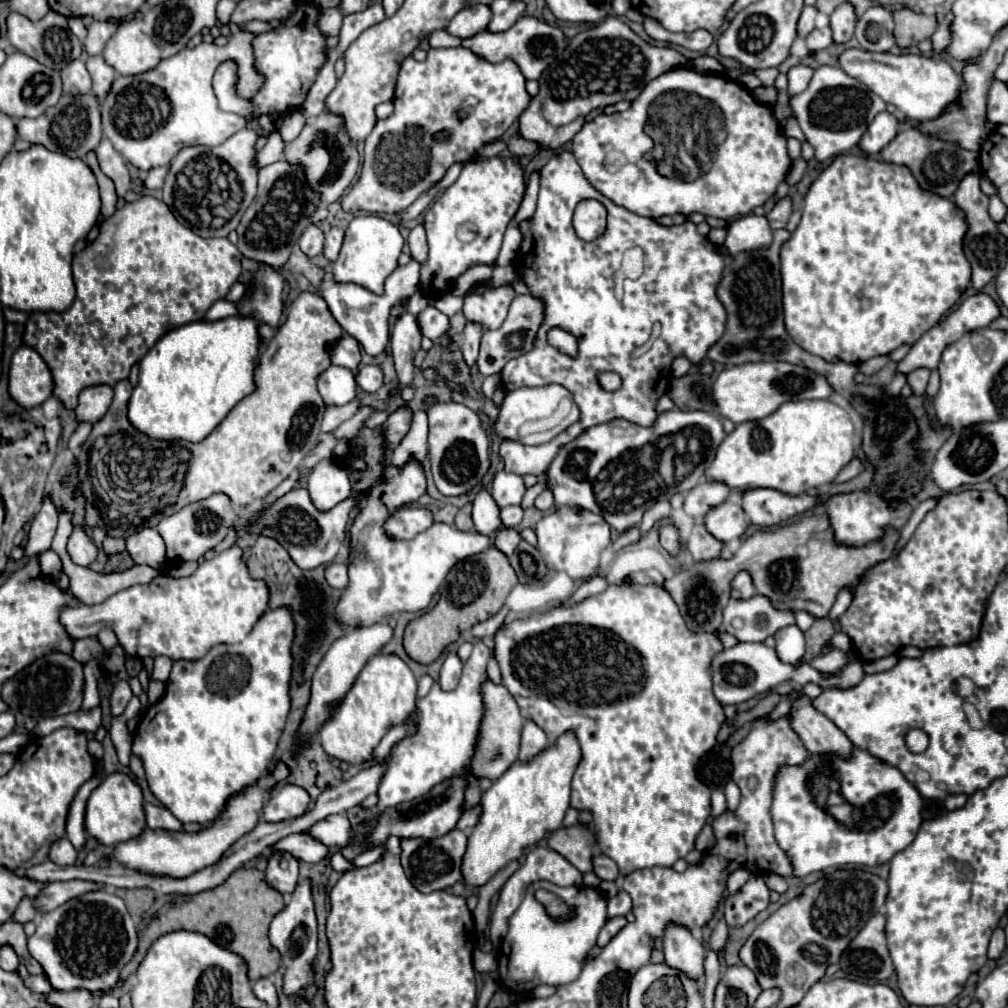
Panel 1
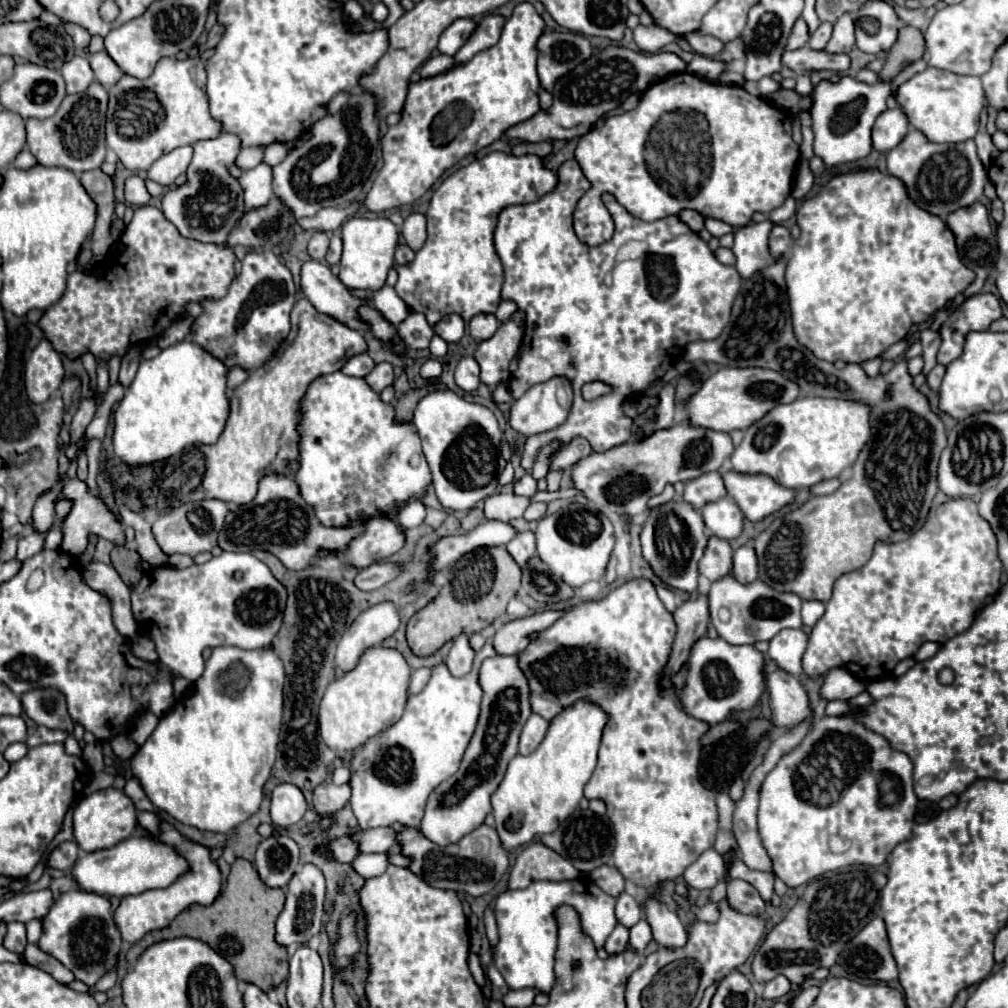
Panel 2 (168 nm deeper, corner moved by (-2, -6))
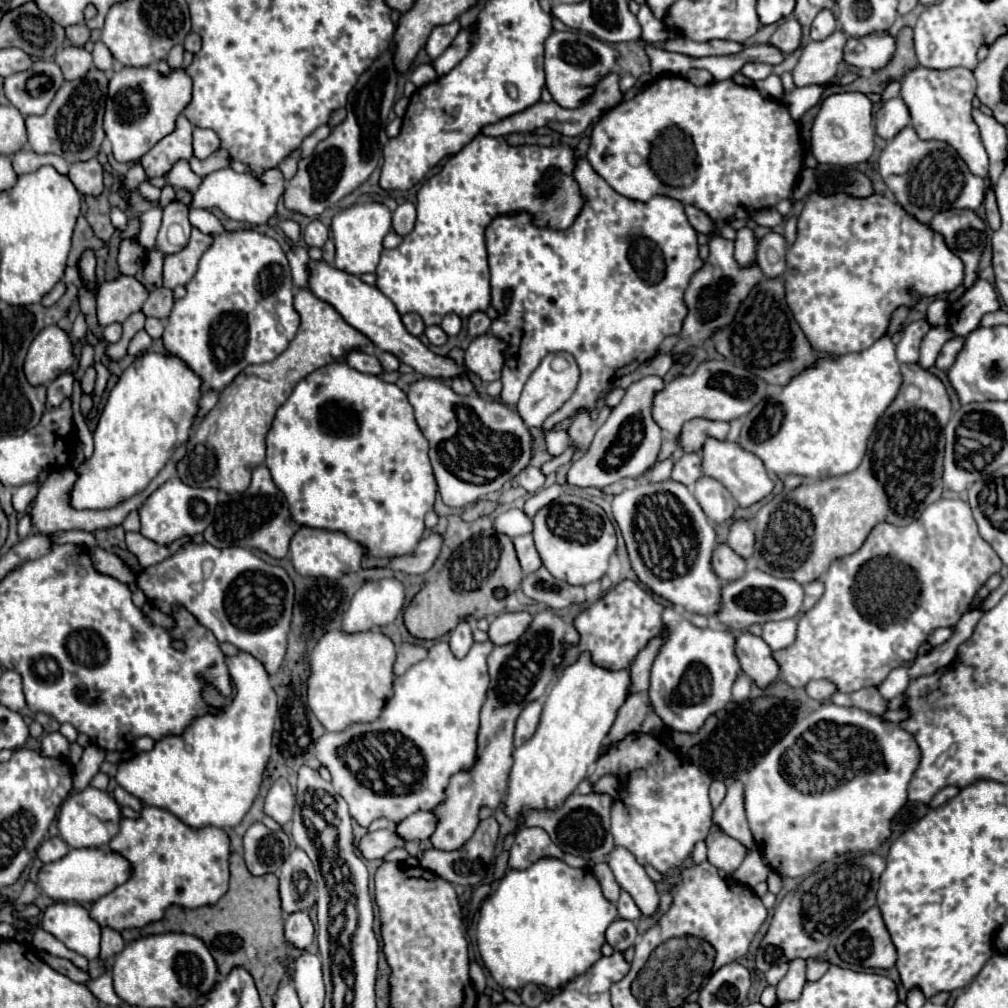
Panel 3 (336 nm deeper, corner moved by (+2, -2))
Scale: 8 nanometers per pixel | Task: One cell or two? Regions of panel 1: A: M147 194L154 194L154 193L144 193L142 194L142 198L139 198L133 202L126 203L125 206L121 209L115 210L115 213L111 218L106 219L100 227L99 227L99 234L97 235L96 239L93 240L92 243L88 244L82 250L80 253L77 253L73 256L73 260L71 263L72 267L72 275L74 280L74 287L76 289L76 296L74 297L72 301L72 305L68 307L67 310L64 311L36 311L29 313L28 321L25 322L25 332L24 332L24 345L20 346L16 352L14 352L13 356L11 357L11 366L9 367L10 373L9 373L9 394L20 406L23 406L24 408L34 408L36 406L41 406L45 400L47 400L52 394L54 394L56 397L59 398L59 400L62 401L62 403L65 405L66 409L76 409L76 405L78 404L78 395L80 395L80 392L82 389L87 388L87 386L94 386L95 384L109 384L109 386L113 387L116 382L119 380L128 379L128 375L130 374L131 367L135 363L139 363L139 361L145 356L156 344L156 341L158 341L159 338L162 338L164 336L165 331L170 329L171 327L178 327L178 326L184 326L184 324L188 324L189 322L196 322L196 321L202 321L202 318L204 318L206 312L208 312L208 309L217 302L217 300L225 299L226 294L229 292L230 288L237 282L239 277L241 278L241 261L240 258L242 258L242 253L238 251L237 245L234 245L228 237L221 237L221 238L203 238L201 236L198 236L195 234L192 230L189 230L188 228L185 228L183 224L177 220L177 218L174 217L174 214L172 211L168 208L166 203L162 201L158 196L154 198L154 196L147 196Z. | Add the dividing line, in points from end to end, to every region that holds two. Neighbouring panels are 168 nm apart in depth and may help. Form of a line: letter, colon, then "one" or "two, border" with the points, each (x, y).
A: two, border (24, 345), (31, 345), (49, 367), (54, 384), (53, 393)

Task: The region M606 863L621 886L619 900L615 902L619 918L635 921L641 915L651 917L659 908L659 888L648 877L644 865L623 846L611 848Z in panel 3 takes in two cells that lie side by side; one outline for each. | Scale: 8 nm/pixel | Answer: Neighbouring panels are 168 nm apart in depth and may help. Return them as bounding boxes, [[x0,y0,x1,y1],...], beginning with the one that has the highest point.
[[606,846,659,917],[615,889,642,921]]

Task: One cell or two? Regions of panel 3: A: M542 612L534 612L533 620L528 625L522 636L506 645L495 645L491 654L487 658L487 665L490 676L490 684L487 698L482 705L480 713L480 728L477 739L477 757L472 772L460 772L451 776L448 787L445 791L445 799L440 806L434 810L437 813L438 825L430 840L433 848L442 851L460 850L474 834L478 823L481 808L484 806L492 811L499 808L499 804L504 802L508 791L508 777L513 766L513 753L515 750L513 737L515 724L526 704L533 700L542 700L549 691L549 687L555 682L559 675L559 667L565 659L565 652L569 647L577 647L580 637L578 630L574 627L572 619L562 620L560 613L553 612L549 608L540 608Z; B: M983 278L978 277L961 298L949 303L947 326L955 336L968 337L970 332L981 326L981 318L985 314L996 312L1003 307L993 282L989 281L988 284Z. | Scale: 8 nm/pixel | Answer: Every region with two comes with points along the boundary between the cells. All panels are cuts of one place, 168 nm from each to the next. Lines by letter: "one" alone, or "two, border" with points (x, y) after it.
A: one
B: one

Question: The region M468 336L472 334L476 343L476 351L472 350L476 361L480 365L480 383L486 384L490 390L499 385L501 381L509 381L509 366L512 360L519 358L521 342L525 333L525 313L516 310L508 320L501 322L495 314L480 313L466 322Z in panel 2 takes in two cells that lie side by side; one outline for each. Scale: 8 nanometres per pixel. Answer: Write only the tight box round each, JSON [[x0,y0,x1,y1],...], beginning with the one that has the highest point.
[[471,309,525,390],[466,313,501,344]]

